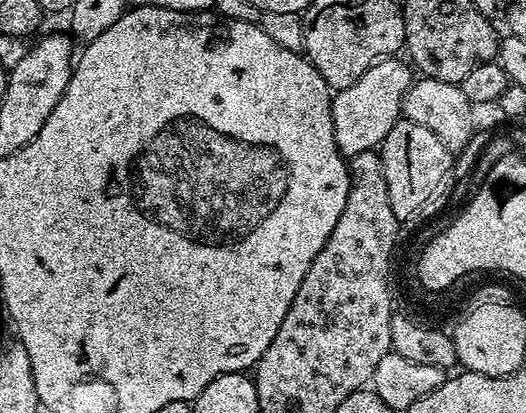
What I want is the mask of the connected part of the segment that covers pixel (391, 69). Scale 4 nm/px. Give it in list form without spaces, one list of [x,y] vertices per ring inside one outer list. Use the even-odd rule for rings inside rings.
[[[385,57],[375,63],[354,85],[335,92],[332,96],[334,141],[340,154],[351,157],[363,151],[379,148],[381,141],[394,129],[402,117],[404,95],[414,82],[414,71],[403,58]]]

